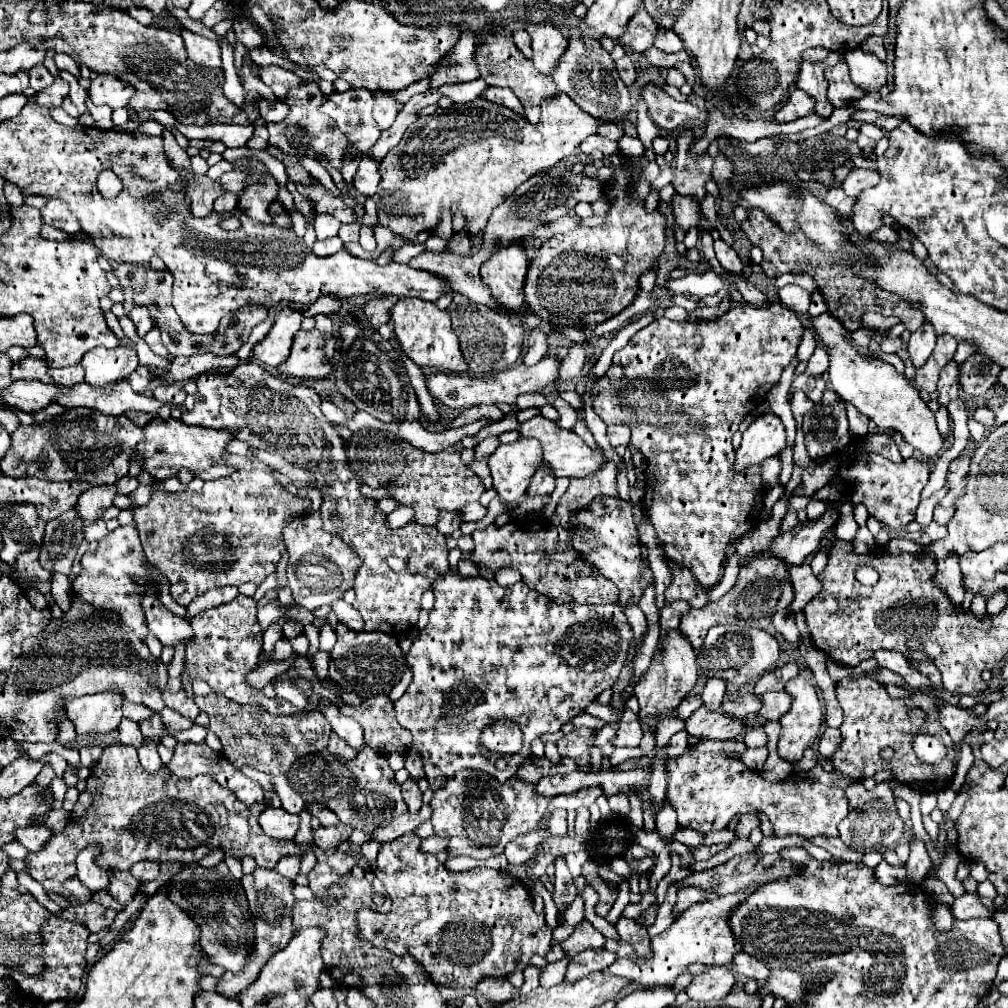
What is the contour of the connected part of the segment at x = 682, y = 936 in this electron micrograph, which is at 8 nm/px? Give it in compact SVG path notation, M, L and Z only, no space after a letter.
M747 888L735 894L727 894L727 896L717 896L713 900L689 906L665 932L661 932L659 936L651 940L651 948L655 952L651 960L637 958L637 962L633 962L629 958L617 958L617 962L613 964L613 974L629 976L633 980L633 986L637 990L643 990L643 988L653 988L653 986L673 986L673 980L679 974L683 974L691 962L699 962L705 966L731 964L733 956L741 952L741 944L735 940L727 920L731 912L735 910L735 906L747 900L751 892L755 892L755 888Z

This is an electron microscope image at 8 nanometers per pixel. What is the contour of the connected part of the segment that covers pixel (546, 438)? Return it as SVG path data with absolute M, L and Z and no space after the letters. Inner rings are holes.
M541 414L523 422L521 428L519 428L521 436L525 438L537 438L541 440L541 446L543 446L543 462L551 464L551 468L555 470L555 476L567 476L567 478L585 478L589 474L595 474L599 472L609 460L603 452L603 448L589 448L573 430L561 430L555 426L555 422L543 418Z

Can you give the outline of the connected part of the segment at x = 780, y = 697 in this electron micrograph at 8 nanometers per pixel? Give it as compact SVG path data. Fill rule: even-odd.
M785 690L781 692L767 692L763 694L763 710L759 710L759 714L763 718L769 718L769 720L779 720L789 708L791 708L791 694L787 694Z

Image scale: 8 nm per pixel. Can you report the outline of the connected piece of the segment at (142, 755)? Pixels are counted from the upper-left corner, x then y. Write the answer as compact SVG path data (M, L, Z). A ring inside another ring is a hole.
M145 742L143 746L139 746L139 760L141 760L141 764L143 764L143 768L147 770L147 772L157 772L159 770L159 766L163 764L161 762L161 758L159 758L159 754L157 754L157 744L155 742Z

